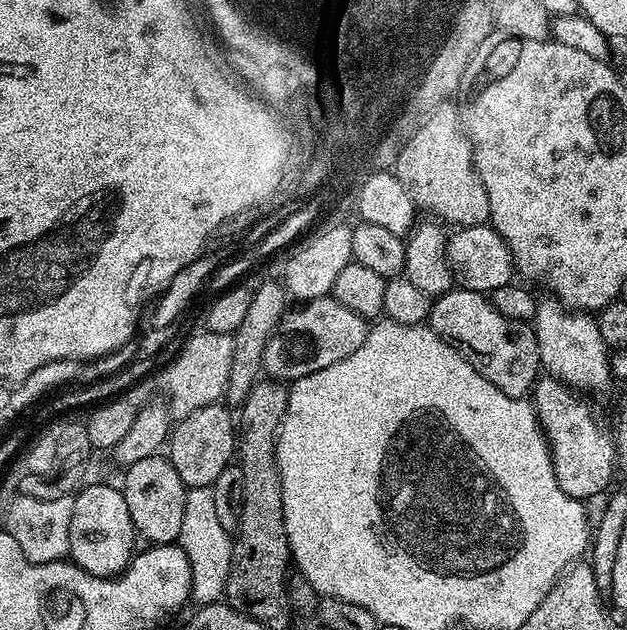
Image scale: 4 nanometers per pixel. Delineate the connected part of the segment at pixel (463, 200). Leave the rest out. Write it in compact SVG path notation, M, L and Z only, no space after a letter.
M450 108L429 121L425 130L417 134L417 138L409 143L409 149L401 155L400 171L396 176L409 189L413 203L424 213L425 210L429 213L426 215L453 228L484 226L489 222L491 200L487 188L477 182L477 176L473 174L473 141L461 135L466 128L465 122L455 126L456 112Z

